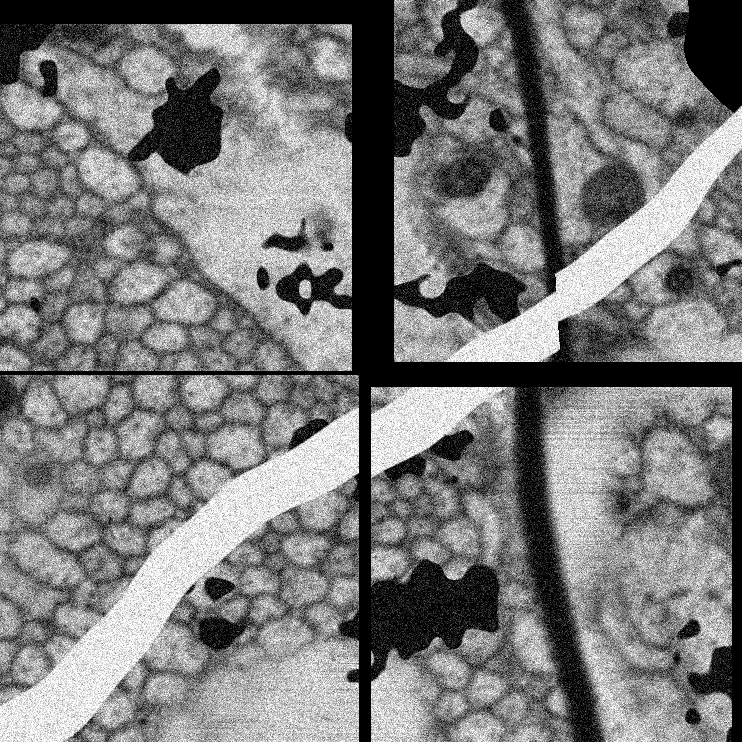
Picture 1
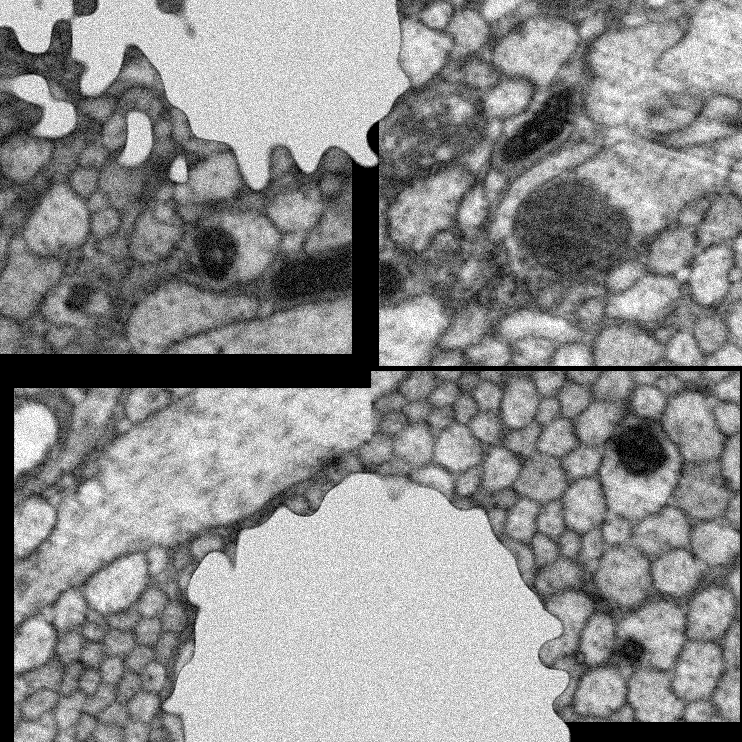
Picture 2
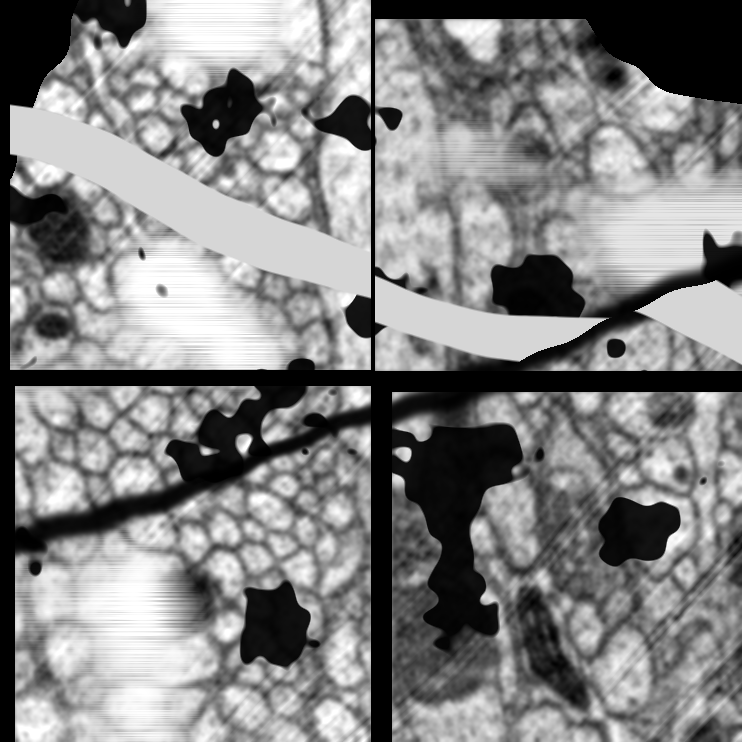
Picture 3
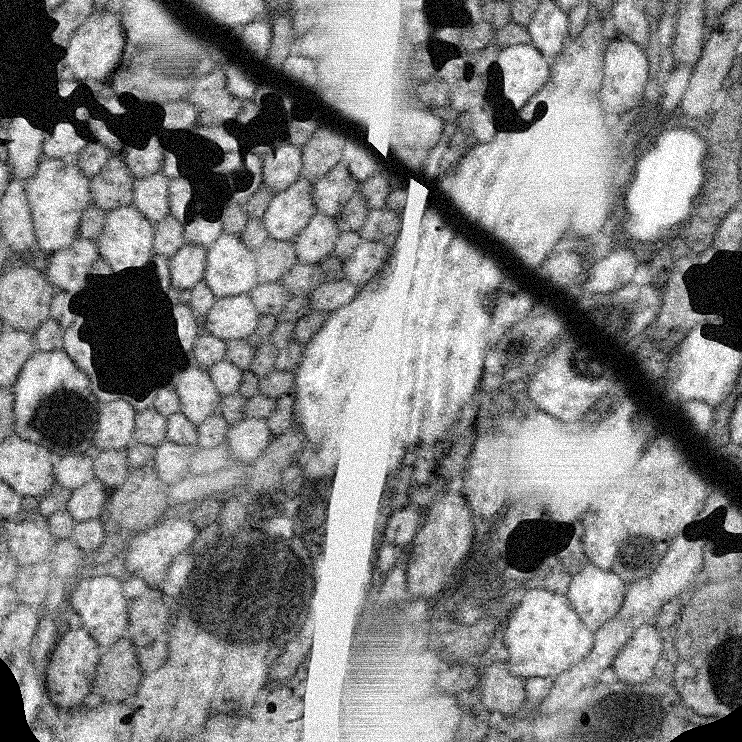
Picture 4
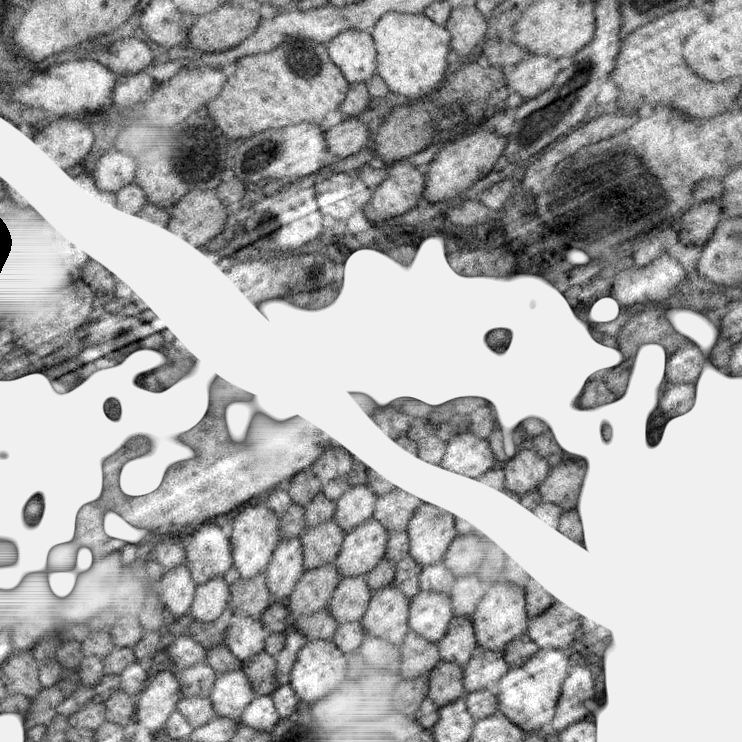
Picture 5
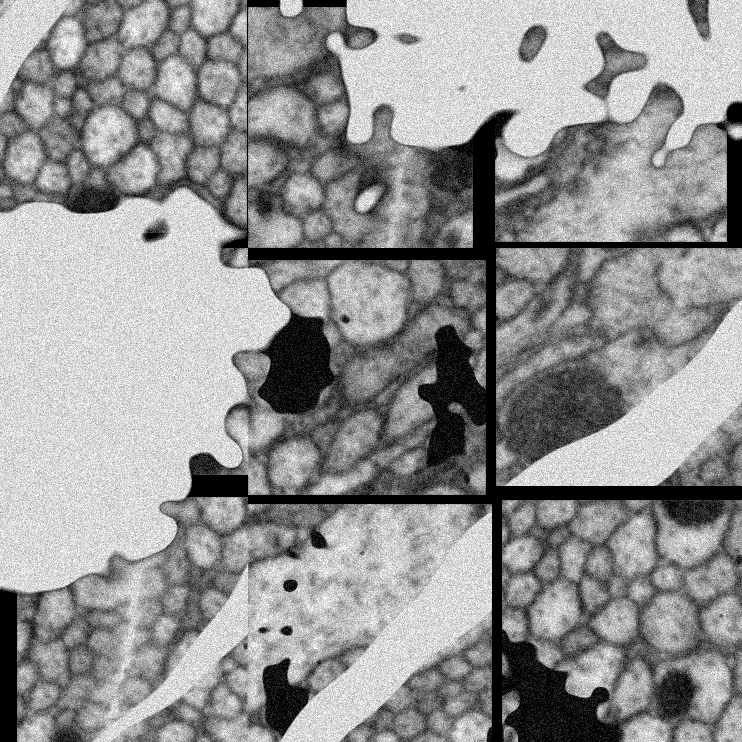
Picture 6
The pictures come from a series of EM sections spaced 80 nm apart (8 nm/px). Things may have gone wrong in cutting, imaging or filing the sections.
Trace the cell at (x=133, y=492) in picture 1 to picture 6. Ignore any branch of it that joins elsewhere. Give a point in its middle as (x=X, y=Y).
(x=216, y=82)

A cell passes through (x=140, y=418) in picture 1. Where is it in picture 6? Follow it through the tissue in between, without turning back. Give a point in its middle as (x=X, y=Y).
(x=175, y=82)

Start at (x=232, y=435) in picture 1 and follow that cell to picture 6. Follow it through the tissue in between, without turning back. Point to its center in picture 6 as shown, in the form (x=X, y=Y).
(x=214, y=5)

